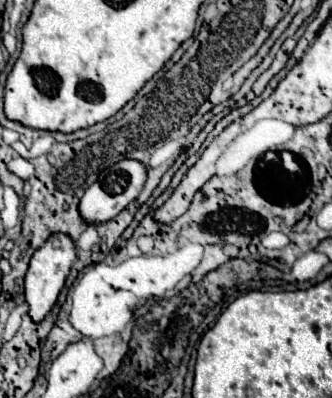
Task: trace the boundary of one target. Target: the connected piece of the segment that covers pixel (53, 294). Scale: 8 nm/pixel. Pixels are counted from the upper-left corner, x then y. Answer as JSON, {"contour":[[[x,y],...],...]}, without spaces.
{"contour":[[[56,233],[56,235],[50,235],[48,241],[32,255],[30,259],[30,269],[26,273],[26,279],[24,279],[24,289],[26,289],[26,303],[28,303],[28,315],[34,323],[40,323],[48,313],[50,309],[54,307],[62,287],[64,287],[64,281],[70,273],[70,267],[76,259],[76,251],[74,251],[74,243],[68,235],[62,235],[62,233]]]}

